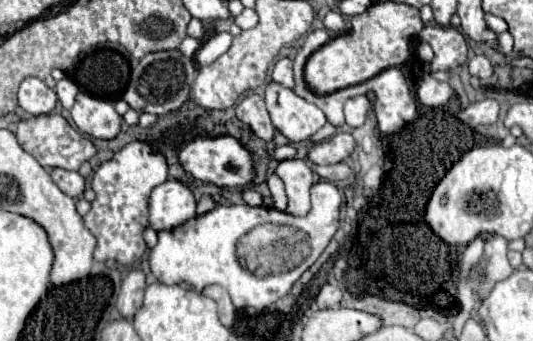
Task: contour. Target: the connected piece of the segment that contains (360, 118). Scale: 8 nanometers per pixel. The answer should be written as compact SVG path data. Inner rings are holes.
M360 95L360 97L352 97L346 101L344 105L344 115L346 115L346 123L350 127L362 127L364 121L366 121L366 115L370 111L372 103L368 97Z

